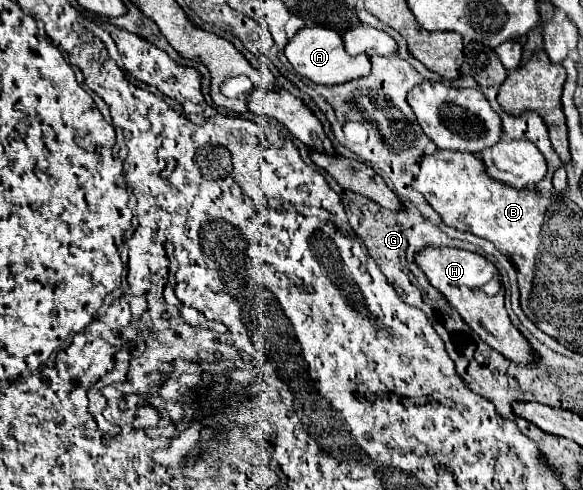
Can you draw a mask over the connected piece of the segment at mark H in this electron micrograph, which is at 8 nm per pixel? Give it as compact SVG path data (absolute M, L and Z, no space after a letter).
M428 247L416 255L416 263L426 273L428 281L448 299L448 303L460 313L460 317L498 353L502 353L506 359L514 361L516 365L532 365L540 355L536 349L526 341L526 337L512 325L506 307L504 307L504 291L500 291L494 297L484 295L478 285L488 283L494 275L498 275L498 269L492 261L478 253L452 249L452 247Z

